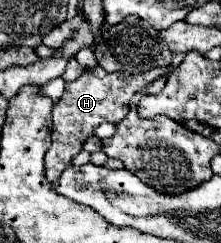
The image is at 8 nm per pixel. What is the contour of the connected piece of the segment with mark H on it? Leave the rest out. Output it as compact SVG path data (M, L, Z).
M102 67L84 71L76 81L66 83L66 91L60 97L60 101L52 109L52 147L46 153L46 179L52 183L58 179L58 175L70 165L72 157L78 155L82 149L82 143L86 137L92 135L94 127L100 125L102 121L122 121L126 117L128 105L136 91L142 91L146 85L150 85L156 77L166 75L174 71L174 67L164 67L164 69L150 69L146 73L106 73Z

